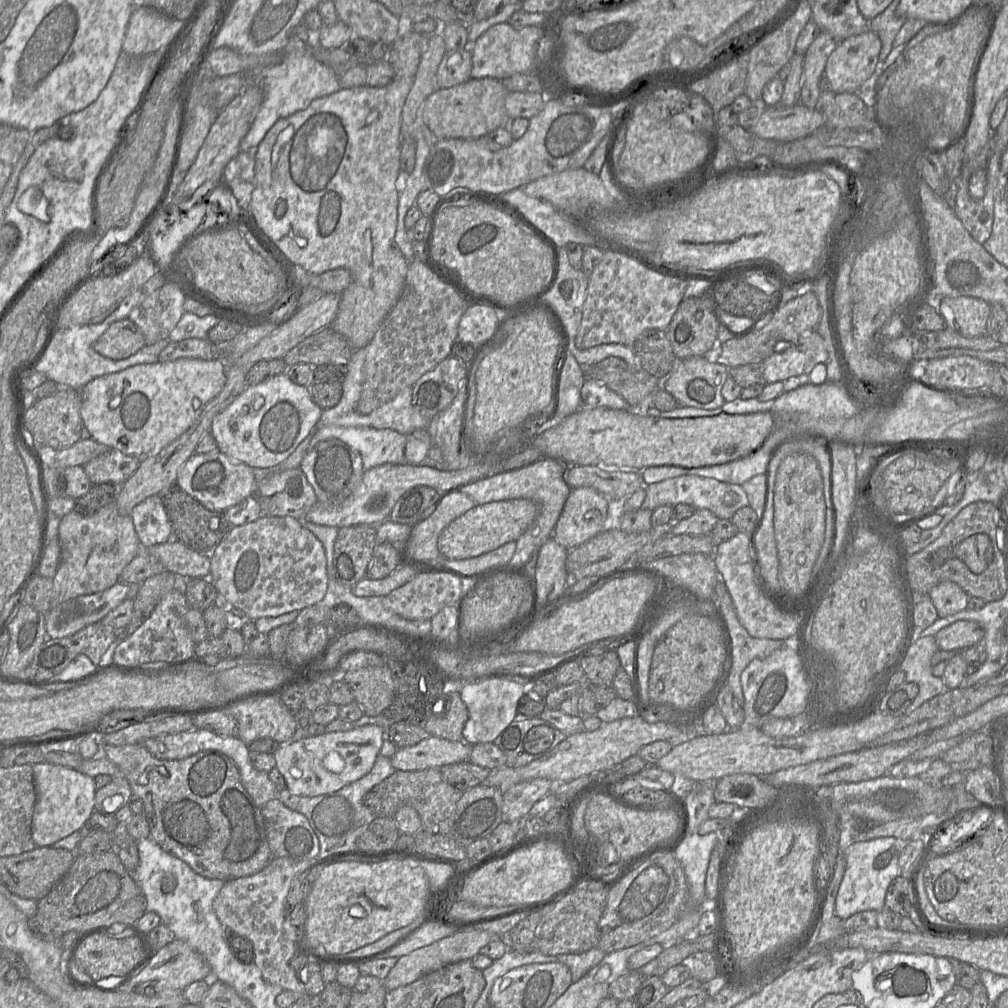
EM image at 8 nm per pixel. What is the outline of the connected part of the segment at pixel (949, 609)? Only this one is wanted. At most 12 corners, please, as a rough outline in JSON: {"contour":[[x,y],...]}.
{"contour":[[952,581],[928,595],[939,618],[969,610],[970,596]]}

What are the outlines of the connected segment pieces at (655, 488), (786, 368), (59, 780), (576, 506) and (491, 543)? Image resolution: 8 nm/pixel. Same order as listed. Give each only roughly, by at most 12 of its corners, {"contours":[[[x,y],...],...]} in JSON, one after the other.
{"contours":[[[684,475],[645,487],[642,509],[688,504],[731,519],[741,485]],[[817,331],[763,361],[763,383],[785,391],[824,383],[828,352]],[[32,765],[32,839],[51,847],[89,820],[94,778]],[[572,489],[552,537],[571,550],[609,526],[609,499]],[[524,498],[476,505],[439,535],[448,559],[515,541],[539,514]]]}

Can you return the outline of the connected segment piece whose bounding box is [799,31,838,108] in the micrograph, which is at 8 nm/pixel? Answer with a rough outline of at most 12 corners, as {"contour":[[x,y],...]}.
{"contour":[[819,32],[803,56],[800,102],[815,108],[838,42]]}

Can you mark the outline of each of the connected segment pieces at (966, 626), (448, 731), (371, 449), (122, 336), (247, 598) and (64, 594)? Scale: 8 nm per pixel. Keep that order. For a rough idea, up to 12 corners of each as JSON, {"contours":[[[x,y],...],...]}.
{"contours":[[[960,620],[934,637],[940,650],[981,644],[984,627]],[[459,692],[446,694],[445,717],[430,717],[430,736],[461,741],[468,709]],[[325,426],[309,448],[330,438],[357,451],[364,471],[408,464],[407,435],[392,429]],[[128,318],[113,322],[93,344],[123,360],[146,345]],[[293,517],[234,526],[211,552],[251,620],[326,601],[323,544]],[[111,501],[61,517],[51,608],[112,587],[142,551]]]}

